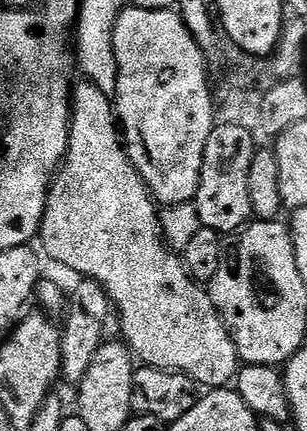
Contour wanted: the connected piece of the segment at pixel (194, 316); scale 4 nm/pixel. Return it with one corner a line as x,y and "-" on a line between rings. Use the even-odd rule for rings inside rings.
77,82
72,92
68,155
48,188
48,200
38,236
39,242
44,242
43,254
64,267
73,267
77,276
103,283
114,304
115,314
120,314
123,342
131,347
133,356
143,366
181,371
204,389
227,388
242,366
240,354
236,352
234,341
212,303
212,296
189,275
181,256
166,246
157,211
148,186
128,156
113,100
92,83
-
108,215
140,216
133,223
116,223
108,227

